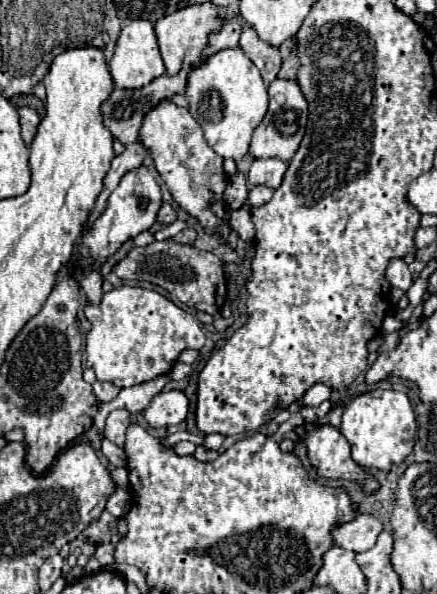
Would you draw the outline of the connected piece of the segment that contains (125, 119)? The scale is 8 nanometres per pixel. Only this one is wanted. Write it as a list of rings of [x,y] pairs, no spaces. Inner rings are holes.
[[[179,71],[177,75],[169,77],[169,75],[163,75],[163,77],[157,77],[155,81],[151,81],[149,85],[141,87],[141,89],[113,89],[111,97],[101,105],[101,115],[103,115],[103,125],[111,131],[113,139],[121,141],[123,145],[129,145],[129,143],[135,143],[137,141],[137,133],[141,129],[141,121],[143,121],[143,115],[147,113],[147,109],[155,107],[161,99],[169,99],[173,97],[175,93],[183,93],[185,85],[187,85],[187,73],[189,71]]]

